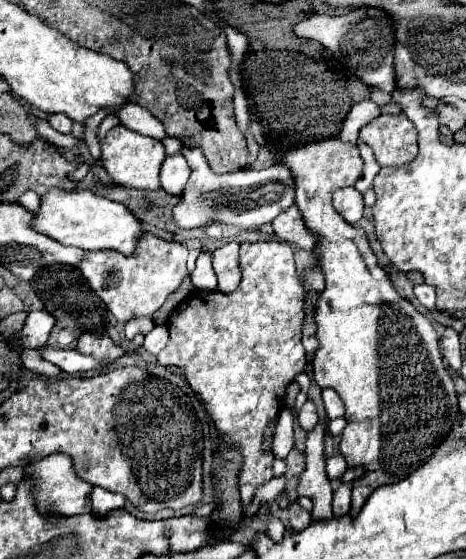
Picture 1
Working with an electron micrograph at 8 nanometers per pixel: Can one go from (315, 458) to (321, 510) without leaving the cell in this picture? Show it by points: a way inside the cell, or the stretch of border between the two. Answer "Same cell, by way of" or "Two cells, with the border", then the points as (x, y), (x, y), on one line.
Same cell, by way of (314, 484)

